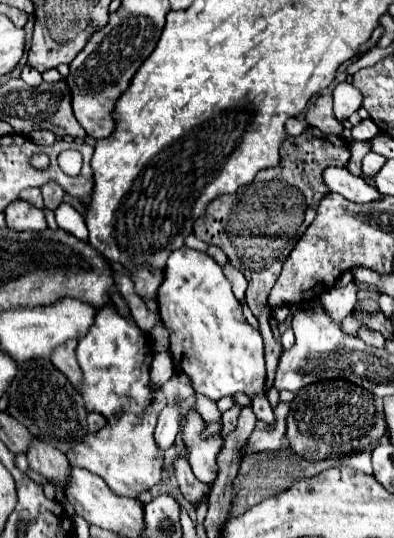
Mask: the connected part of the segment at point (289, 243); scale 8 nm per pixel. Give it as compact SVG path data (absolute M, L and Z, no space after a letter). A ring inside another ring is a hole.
M308 127L298 137L284 139L280 147L280 165L260 171L254 181L234 195L218 197L206 207L206 213L196 221L194 235L208 245L220 247L228 261L246 277L246 303L254 317L258 319L260 335L264 337L266 351L266 389L274 383L274 373L278 359L282 355L282 345L274 339L270 329L268 293L274 287L282 265L290 251L296 247L298 239L316 219L316 209L320 199L330 193L322 181L322 171L330 165L346 167L350 161L350 147L340 135L326 135L316 127ZM260 231L260 235L258 235Z

